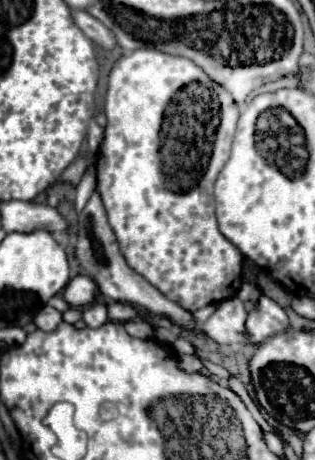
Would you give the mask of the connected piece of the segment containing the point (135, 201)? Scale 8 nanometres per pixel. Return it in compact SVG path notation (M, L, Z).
M137 49L133 53L125 53L111 69L109 73L109 89L105 95L105 115L107 115L107 127L105 127L105 137L103 143L99 147L97 153L97 187L99 193L103 197L103 205L107 209L107 217L109 217L109 225L115 231L119 249L127 261L127 265L137 271L139 275L143 275L155 289L159 289L165 297L169 297L171 301L179 303L183 309L187 311L197 311L205 305L223 301L233 297L239 287L241 287L241 273L243 273L243 255L241 251L219 231L217 227L217 217L215 217L215 199L213 199L213 185L217 181L219 171L223 169L225 161L229 159L229 149L233 143L233 135L235 135L235 125L239 119L239 109L233 103L231 95L217 85L215 81L211 81L205 71L201 67L197 67L191 59L185 57L177 57L177 55L167 55L161 53L157 49Z

